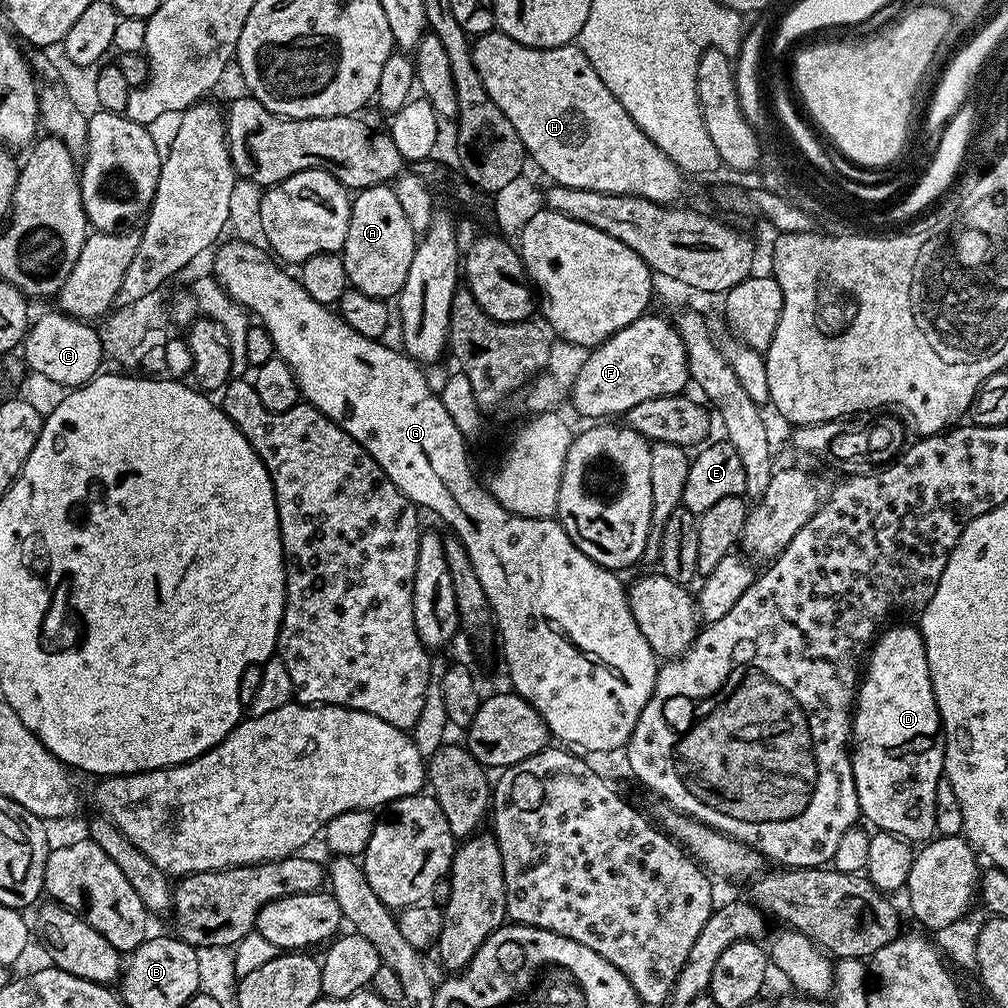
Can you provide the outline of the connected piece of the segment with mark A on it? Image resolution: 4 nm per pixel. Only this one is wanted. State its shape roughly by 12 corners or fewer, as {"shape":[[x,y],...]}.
{"shape":[[387,183],[357,191],[349,285],[399,297],[418,234]]}

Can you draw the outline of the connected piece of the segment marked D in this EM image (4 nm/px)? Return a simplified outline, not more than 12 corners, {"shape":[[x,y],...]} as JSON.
{"shape":[[919,627],[877,635],[850,737],[860,815],[927,842],[944,776]]}

